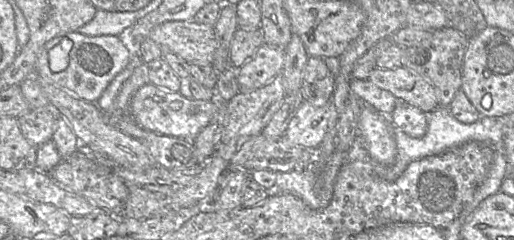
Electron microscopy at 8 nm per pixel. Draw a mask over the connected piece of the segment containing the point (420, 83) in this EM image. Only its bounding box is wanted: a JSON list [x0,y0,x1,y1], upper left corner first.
[367,67,438,113]

